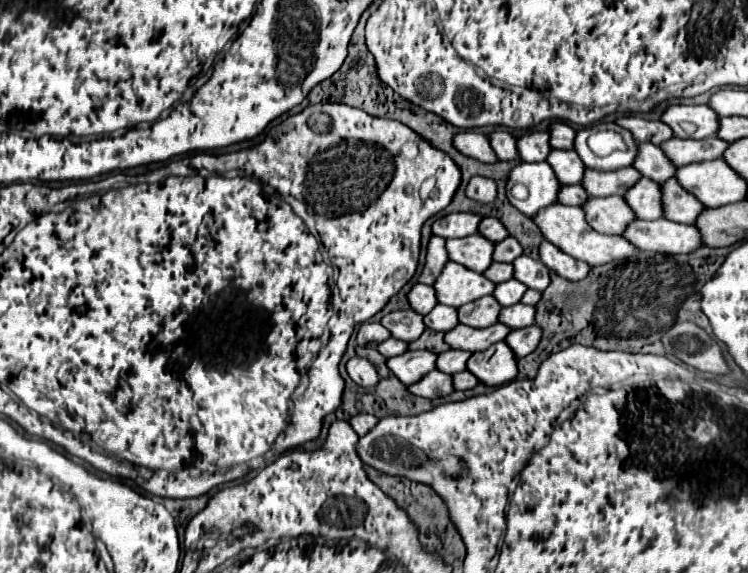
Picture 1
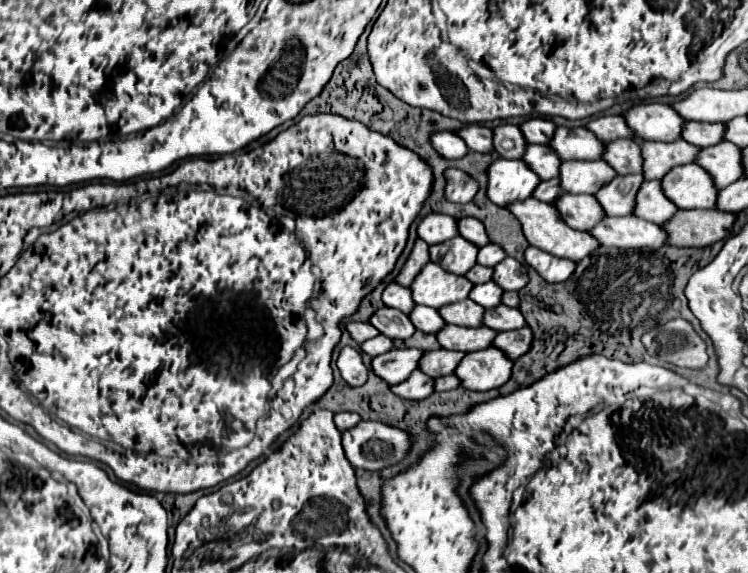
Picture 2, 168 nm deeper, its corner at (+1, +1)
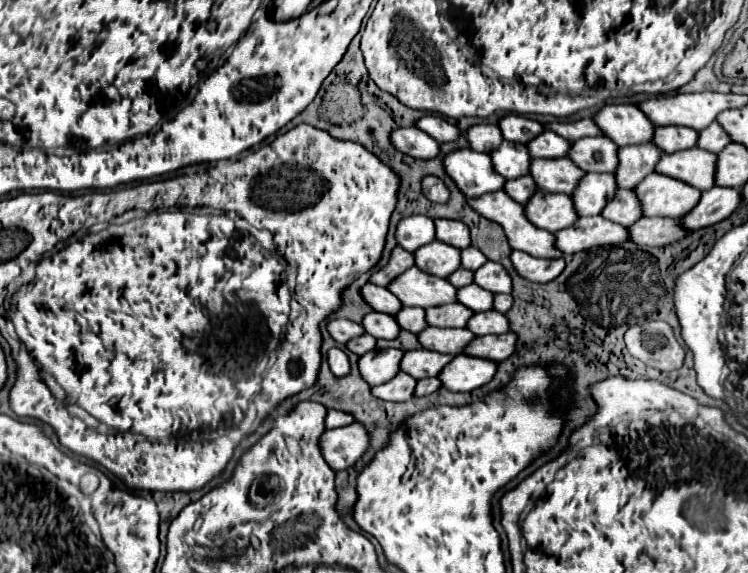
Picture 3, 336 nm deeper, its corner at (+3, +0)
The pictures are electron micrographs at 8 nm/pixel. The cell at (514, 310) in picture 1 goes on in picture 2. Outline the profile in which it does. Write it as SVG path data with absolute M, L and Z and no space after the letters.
M498 304L496 308L490 308L484 312L484 326L492 328L494 332L506 332L506 330L518 330L526 326L522 312L518 308L508 308L504 304Z

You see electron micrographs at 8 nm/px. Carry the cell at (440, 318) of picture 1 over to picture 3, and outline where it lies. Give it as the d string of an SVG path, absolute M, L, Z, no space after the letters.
M404 307L402 311L398 311L396 321L400 323L402 329L412 333L422 333L428 327L426 311L422 307Z

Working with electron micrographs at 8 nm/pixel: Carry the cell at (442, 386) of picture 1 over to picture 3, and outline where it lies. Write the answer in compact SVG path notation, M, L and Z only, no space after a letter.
M398 373L396 379L384 383L384 385L378 385L378 387L372 387L372 395L376 393L378 399L384 399L384 401L408 401L414 397L414 389L416 389L416 379L408 373Z

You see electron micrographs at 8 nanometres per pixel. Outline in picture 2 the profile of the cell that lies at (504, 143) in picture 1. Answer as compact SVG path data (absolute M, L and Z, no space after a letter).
M464 126L460 130L454 130L454 134L458 134L466 146L474 152L492 152L492 130L486 126Z

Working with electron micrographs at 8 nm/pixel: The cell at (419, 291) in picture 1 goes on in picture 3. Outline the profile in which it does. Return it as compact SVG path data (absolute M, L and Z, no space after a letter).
M366 283L362 287L362 297L366 299L366 303L374 311L396 315L402 309L402 303L394 293L390 293L386 287L380 287L380 285L374 285L374 283Z

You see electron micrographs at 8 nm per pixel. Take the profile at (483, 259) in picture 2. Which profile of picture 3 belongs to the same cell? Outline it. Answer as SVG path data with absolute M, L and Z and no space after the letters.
M466 247L466 249L462 251L462 267L464 267L464 269L476 271L476 269L480 269L486 261L488 261L488 259L486 259L486 257L482 255L482 251L476 249L476 247Z

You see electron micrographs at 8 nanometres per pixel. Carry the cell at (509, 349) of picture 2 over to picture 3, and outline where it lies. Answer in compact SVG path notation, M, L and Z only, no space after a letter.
M512 331L504 335L484 335L484 337L478 337L476 343L472 343L472 347L468 347L468 351L464 353L500 363L500 361L506 361L516 351L516 341L518 341L518 335Z

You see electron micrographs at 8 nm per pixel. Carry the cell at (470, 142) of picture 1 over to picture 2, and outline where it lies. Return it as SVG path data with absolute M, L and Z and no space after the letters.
M434 132L430 136L430 144L434 146L434 150L438 150L438 154L442 154L442 158L448 158L448 160L462 158L468 152L462 138L450 132Z

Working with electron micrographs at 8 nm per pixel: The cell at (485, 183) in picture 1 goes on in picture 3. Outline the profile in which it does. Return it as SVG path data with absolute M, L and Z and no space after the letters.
M428 175L426 179L422 179L422 187L424 187L424 195L428 195L428 199L432 199L434 203L448 203L450 191L440 177Z

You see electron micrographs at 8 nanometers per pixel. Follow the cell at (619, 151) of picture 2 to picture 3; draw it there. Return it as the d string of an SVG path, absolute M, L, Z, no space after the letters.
M588 137L574 141L572 155L568 157L588 173L616 173L618 169L618 145L608 137Z

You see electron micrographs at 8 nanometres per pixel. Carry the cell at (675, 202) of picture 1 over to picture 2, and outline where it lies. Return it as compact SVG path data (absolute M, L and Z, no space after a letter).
M660 180L642 182L642 186L638 188L636 204L634 204L634 216L660 224L660 222L670 220L676 210L678 208L662 194Z

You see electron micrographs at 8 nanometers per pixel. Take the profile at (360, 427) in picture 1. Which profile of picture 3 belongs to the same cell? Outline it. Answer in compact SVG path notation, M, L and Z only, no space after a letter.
M328 409L328 415L326 415L326 429L344 427L344 425L350 425L350 423L354 423L354 417L352 417L350 413L336 411L336 409Z

